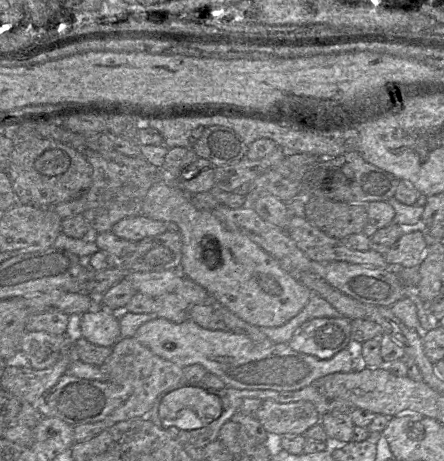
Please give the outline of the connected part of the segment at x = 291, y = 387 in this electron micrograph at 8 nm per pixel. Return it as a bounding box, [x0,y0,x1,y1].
[133,316,356,391]

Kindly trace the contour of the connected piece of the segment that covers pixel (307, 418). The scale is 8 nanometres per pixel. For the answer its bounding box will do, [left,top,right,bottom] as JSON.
[255,400,321,439]

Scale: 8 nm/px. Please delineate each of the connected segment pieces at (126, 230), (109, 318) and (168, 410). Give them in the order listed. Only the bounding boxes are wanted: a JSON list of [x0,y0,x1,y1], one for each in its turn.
[[110,214,168,242],[79,307,121,348],[159,387,221,430]]

